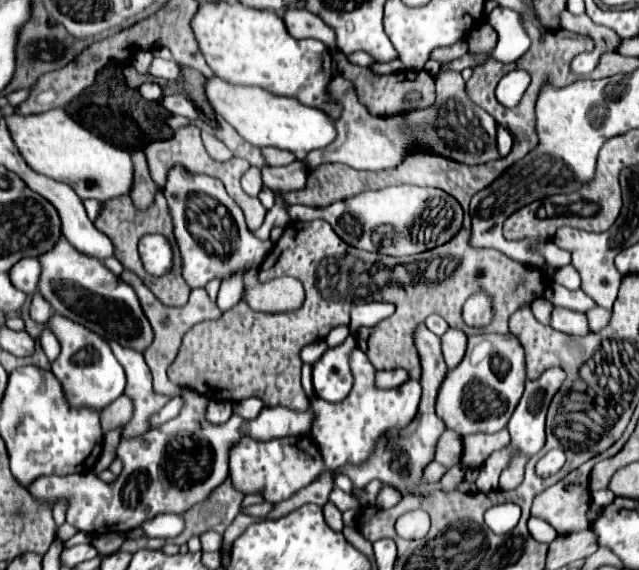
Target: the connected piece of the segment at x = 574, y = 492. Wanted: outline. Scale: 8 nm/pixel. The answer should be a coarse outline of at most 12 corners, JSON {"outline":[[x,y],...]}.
{"outline":[[608,452],[534,498],[532,516],[560,534],[588,528],[588,478]]}

